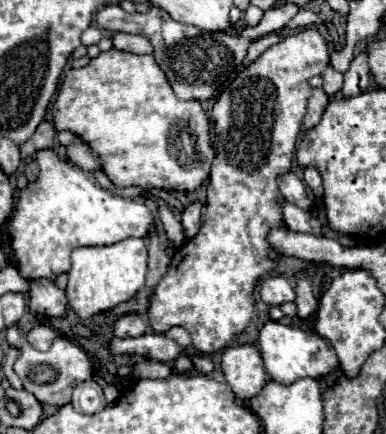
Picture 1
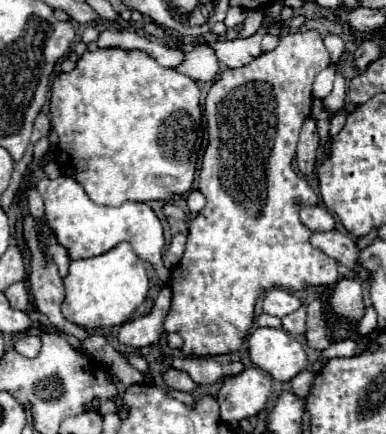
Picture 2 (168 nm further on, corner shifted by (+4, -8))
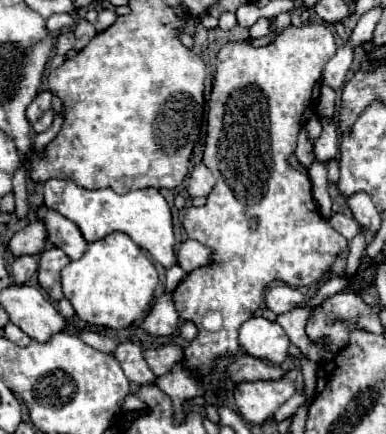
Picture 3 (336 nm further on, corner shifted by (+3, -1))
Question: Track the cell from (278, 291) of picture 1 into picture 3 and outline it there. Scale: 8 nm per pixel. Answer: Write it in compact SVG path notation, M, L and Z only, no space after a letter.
M289 285L271 287L267 293L267 299L265 299L267 307L277 315L287 313L287 311L303 305L303 301L305 301L305 297L301 295L301 291L295 287L289 287Z

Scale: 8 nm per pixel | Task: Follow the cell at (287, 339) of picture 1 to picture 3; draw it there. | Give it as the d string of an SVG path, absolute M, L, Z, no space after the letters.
M251 317L249 321L245 321L239 329L239 343L251 357L259 357L259 359L271 361L275 365L281 365L287 359L287 347L289 347L287 333L283 331L283 327L279 323L271 323L265 317Z

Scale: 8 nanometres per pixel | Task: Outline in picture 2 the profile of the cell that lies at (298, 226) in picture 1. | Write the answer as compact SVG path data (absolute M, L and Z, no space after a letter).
M338 230L312 232L310 244L312 244L314 248L320 248L320 250L322 250L324 254L328 254L330 258L342 262L344 266L356 270L362 280L370 282L370 280L368 280L368 272L364 272L364 270L358 266L358 248L356 248L356 242L354 242L352 236L342 234L342 232L338 232Z

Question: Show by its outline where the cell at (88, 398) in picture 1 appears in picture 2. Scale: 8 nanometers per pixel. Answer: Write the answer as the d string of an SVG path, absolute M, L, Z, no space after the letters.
M94 398L94 400L90 402L90 406L92 410L98 410L102 416L108 414L108 412L116 412L116 410L118 410L112 400L100 400L100 398Z

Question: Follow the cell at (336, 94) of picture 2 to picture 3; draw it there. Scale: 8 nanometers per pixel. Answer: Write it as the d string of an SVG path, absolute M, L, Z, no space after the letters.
M321 119L321 123L323 123L323 133L315 141L315 157L321 163L329 163L331 159L339 157L339 145L337 145L339 133L337 133L337 127L333 125L333 121Z

